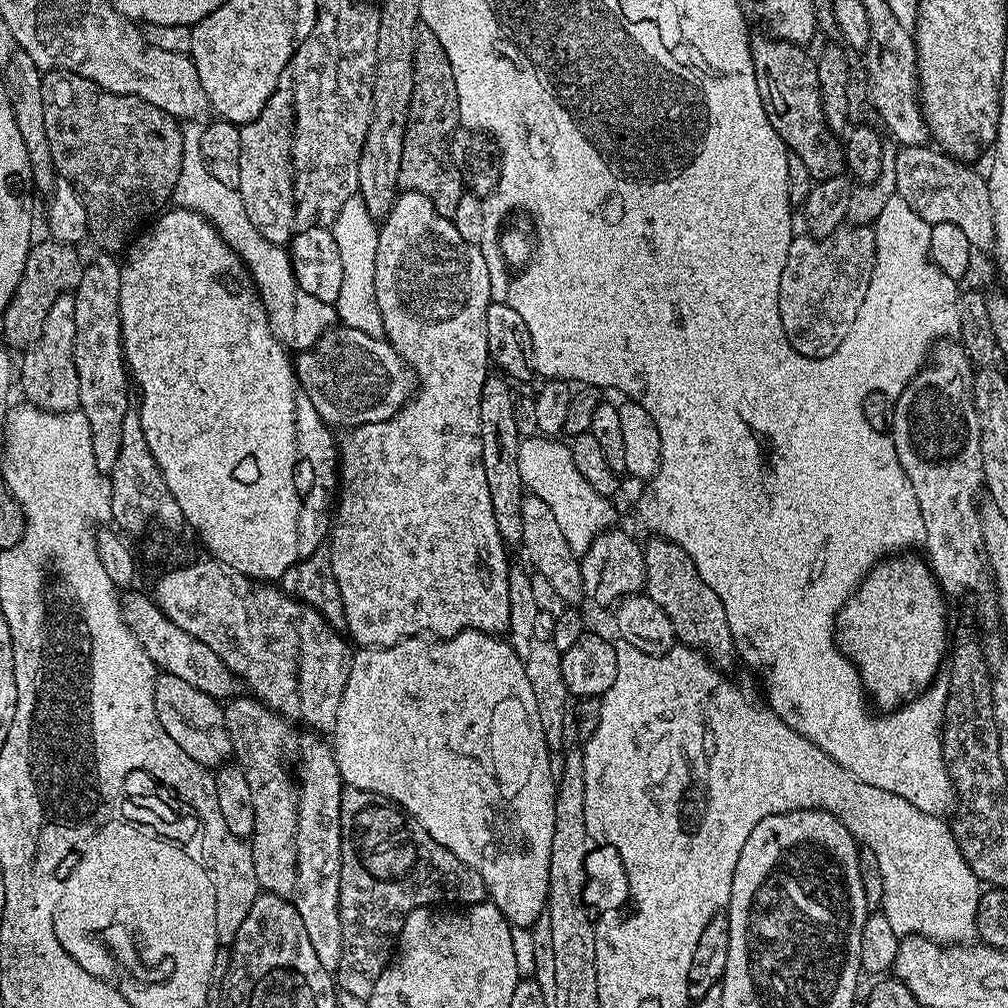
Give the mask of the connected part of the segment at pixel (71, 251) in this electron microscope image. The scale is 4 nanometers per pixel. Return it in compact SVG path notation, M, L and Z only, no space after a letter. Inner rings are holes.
M44 238L41 244L40 241L33 243L18 282L18 290L14 290L8 309L2 314L4 336L14 347L19 350L31 348L42 334L42 326L46 326L46 314L50 314L50 306L54 306L59 296L75 293L78 282L82 282L85 265L76 251L73 245L51 238Z

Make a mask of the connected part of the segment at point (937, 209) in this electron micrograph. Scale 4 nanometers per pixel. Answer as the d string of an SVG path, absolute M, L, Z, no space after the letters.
M919 144L909 148L901 147L896 154L894 174L896 175L896 194L910 205L910 210L934 225L950 222L958 226L966 238L970 238L977 253L995 253L994 210L990 210L990 190L983 175L975 172L975 167L954 160L946 152L935 146Z

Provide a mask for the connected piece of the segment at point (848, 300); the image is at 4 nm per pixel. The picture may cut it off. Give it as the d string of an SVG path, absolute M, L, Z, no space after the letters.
M849 223L847 226L841 226L838 231L829 236L793 235L792 241L790 242L790 254L786 254L786 266L782 269L782 282L778 282L778 314L782 318L782 330L786 334L786 338L790 342L790 346L794 350L798 350L798 354L802 354L806 358L818 358L821 360L823 356L834 354L834 350L838 350L838 346L842 346L846 334L850 334L850 330L854 326L854 318L866 298L866 290L870 290L870 278L874 274L875 261L876 229L867 224Z

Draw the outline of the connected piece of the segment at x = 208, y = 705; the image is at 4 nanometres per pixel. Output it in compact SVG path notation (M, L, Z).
M165 672L157 675L154 682L154 710L158 714L158 722L162 722L162 730L194 758L194 762L215 770L232 756L230 734L224 725L224 710L221 701L210 694L202 694L190 682L183 678L174 678L174 674Z

